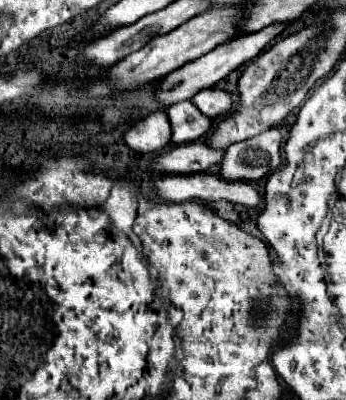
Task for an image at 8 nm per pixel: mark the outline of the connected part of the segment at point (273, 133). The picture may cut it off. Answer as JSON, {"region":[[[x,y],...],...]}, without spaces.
{"region":[[[271,127],[251,139],[229,145],[221,165],[221,177],[231,181],[257,181],[281,165],[281,133],[277,127]]]}

